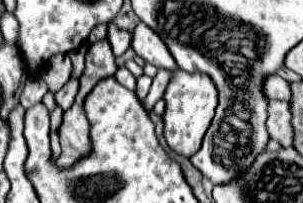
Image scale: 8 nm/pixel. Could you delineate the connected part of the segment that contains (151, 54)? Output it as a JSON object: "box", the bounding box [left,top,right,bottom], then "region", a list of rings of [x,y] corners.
{"box":[132,23,178,71],"region":[[[138,23],[138,27],[132,33],[132,49],[136,51],[136,55],[140,55],[146,63],[156,65],[158,69],[168,69],[168,71],[176,71],[178,65],[174,61],[174,57],[170,55],[166,43],[160,39],[158,33],[154,33],[148,25]]]}

